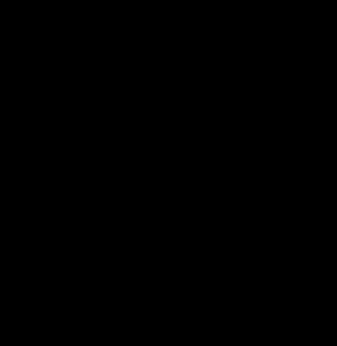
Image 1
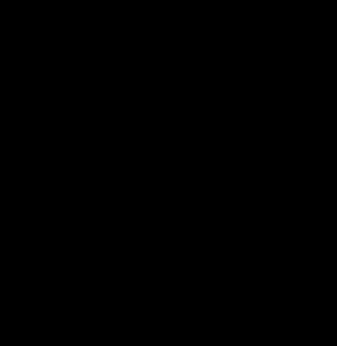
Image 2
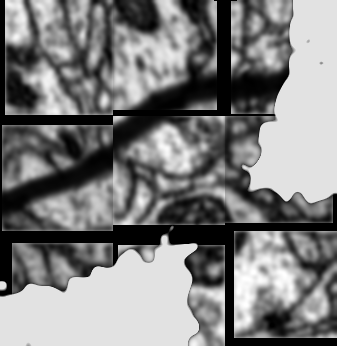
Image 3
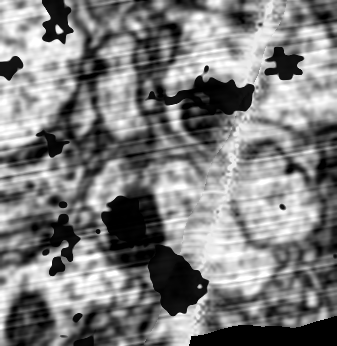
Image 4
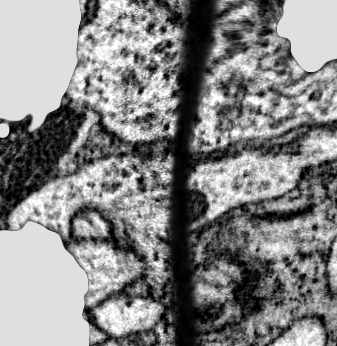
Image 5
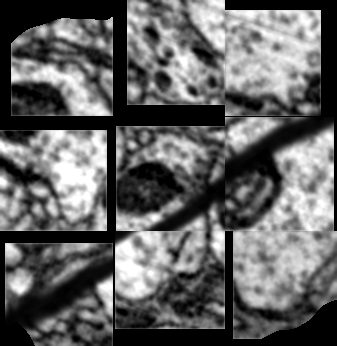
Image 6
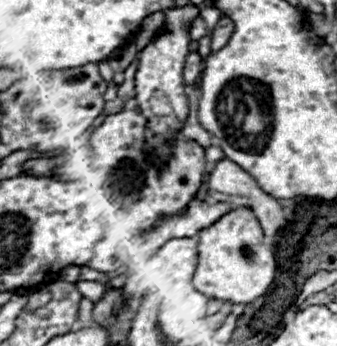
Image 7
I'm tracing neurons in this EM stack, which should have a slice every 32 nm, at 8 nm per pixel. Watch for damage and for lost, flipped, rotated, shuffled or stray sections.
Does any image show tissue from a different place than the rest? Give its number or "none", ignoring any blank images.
5

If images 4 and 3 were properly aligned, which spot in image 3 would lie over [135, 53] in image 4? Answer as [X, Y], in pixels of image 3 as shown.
[299, 207]

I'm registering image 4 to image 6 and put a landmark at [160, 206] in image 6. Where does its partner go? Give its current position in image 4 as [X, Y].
[157, 218]

